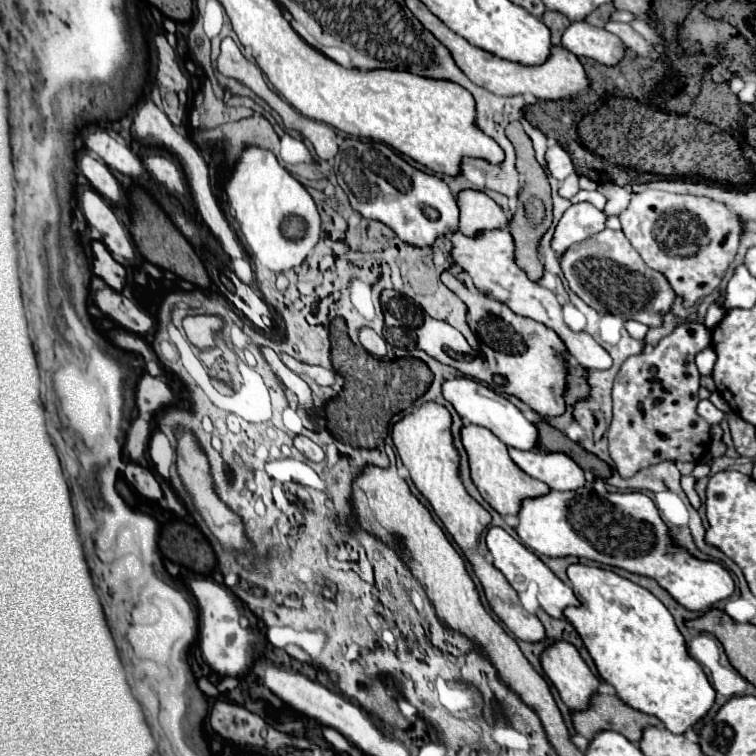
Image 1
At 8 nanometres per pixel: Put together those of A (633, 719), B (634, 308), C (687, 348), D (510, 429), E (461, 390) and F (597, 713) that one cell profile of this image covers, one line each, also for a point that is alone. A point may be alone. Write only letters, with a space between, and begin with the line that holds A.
A F
B
C
D E

